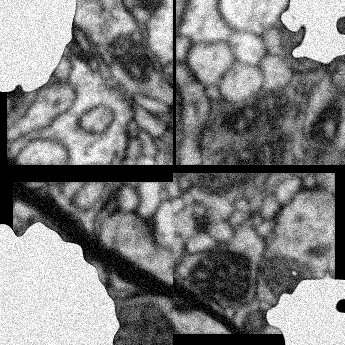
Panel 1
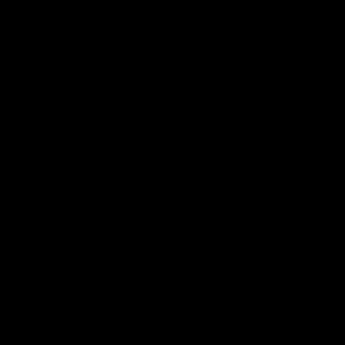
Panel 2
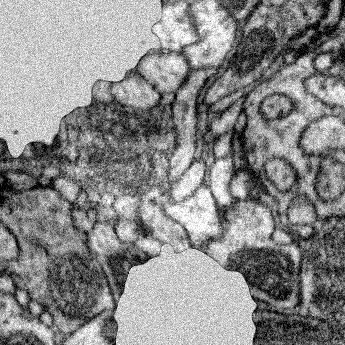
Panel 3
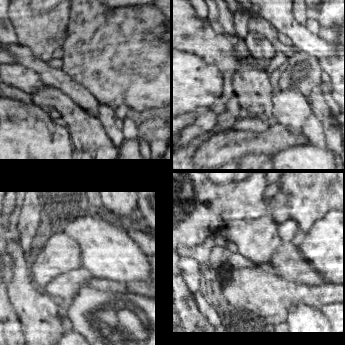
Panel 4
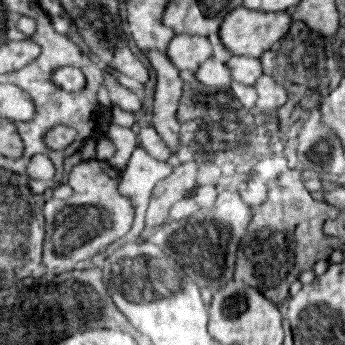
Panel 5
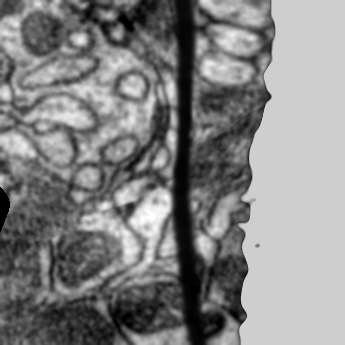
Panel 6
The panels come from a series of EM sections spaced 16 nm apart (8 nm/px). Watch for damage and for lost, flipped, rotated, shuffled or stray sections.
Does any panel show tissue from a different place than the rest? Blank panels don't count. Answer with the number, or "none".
4

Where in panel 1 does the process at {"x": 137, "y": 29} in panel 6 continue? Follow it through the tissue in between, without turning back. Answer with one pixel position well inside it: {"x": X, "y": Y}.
{"x": 96, "y": 5}

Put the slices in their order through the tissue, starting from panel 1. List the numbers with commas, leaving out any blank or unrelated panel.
1, 3, 5, 6

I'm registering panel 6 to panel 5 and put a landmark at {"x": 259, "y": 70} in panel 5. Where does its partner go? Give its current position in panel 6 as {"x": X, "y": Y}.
{"x": 258, "y": 44}

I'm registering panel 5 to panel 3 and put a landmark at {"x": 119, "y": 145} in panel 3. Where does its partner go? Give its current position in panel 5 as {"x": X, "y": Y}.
{"x": 233, "y": 116}

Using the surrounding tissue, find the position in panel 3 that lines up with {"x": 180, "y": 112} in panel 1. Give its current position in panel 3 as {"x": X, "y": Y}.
{"x": 198, "y": 113}

